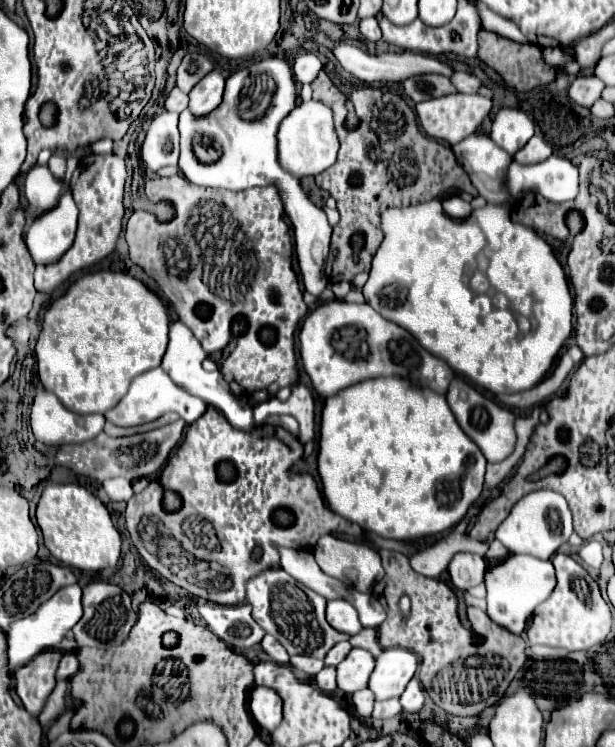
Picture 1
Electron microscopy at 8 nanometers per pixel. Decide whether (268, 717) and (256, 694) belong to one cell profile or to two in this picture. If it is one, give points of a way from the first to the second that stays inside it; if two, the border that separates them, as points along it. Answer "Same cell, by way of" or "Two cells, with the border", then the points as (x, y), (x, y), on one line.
Same cell, by way of (264, 706)

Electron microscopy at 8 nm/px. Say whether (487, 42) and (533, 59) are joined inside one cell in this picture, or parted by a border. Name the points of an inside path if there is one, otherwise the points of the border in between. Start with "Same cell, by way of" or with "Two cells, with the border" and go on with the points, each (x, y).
Same cell, by way of (529, 57)

